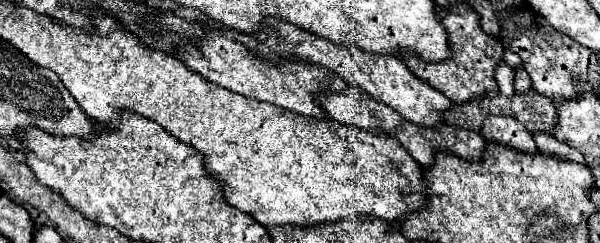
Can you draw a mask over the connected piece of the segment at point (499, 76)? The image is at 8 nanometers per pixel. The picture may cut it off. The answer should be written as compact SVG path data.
M506 63L500 64L495 71L495 79L497 80L497 84L499 86L500 92L505 96L512 96L512 85L514 79L512 74L509 73L509 69L507 72Z

